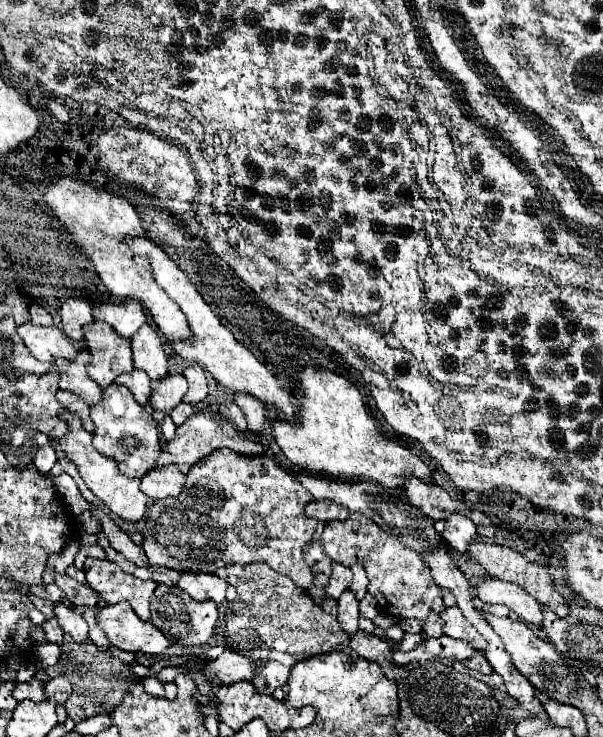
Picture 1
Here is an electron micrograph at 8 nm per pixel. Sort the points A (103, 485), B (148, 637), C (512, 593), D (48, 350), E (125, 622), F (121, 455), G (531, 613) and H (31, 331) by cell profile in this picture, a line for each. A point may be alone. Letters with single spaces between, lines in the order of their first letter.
A
B E
C G
D H
F

